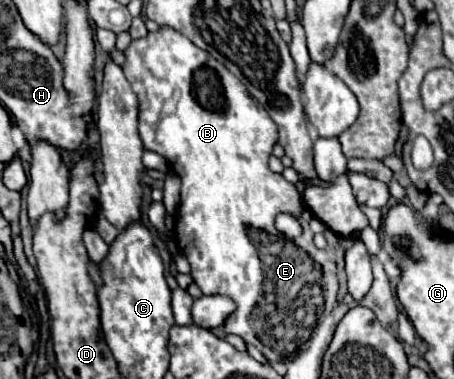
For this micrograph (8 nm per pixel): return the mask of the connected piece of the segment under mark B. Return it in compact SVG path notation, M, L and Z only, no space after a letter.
M163 25L157 31L147 33L147 37L131 41L123 55L123 73L139 97L139 135L143 139L143 145L145 149L165 157L171 165L171 171L181 179L181 203L177 209L175 239L179 249L191 263L191 275L205 295L227 295L237 303L237 311L227 317L223 329L263 349L249 321L265 279L257 249L245 233L249 225L279 235L279 231L275 229L277 213L297 211L303 235L295 237L295 245L305 249L309 257L313 257L313 261L321 265L323 277L337 277L331 253L321 251L313 245L313 233L309 229L309 223L301 219L303 201L299 191L293 183L285 181L283 175L273 173L267 165L271 149L277 143L277 125L273 123L269 113L265 113L261 105L253 101L245 85L237 77L233 77L233 73L229 73L229 69L225 69L207 51L195 47L185 35L177 33L171 27Z

